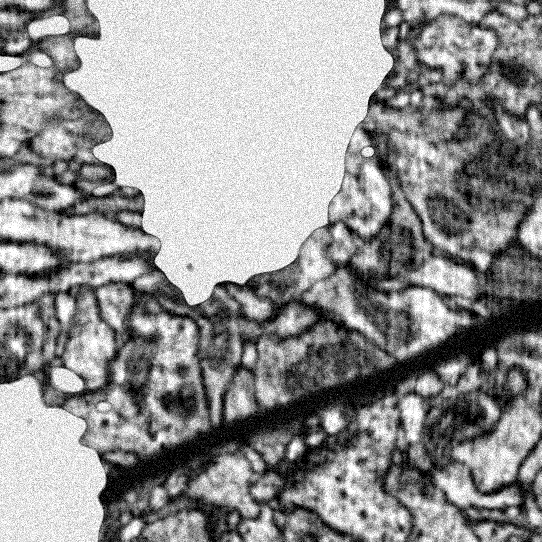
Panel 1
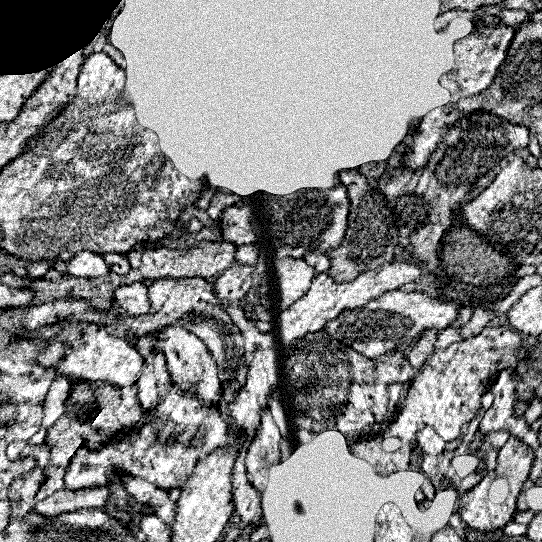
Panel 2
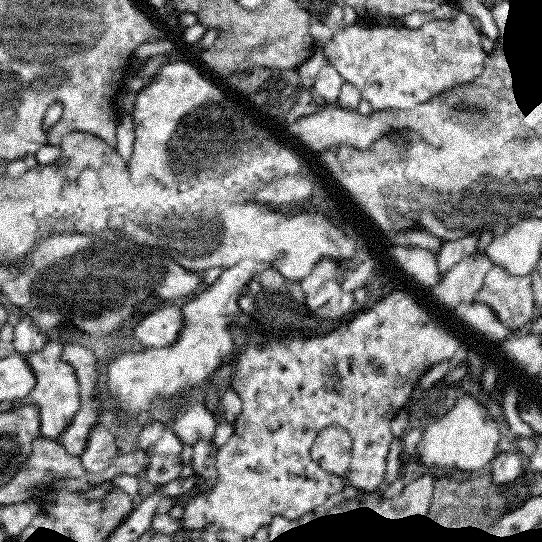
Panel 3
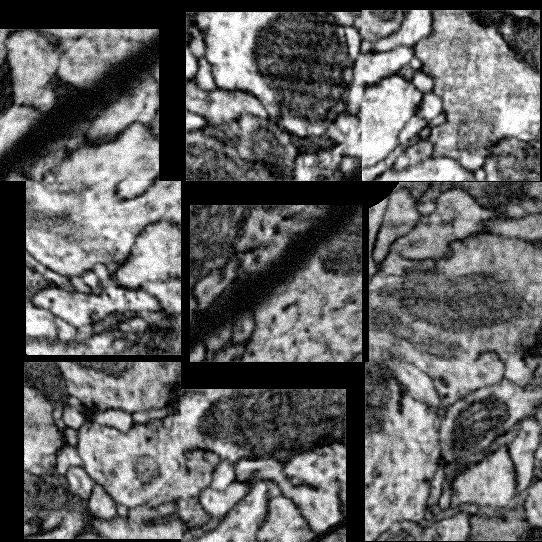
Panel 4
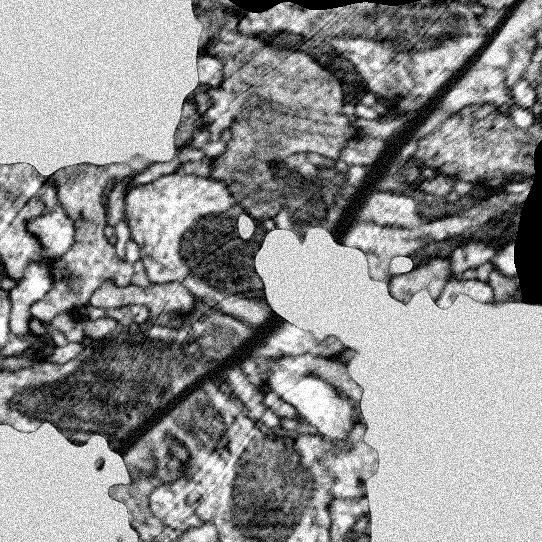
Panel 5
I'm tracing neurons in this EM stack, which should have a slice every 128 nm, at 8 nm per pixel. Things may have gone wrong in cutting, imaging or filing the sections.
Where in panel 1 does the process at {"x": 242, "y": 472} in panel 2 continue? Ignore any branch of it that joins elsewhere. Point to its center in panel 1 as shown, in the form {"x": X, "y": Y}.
{"x": 219, "y": 315}

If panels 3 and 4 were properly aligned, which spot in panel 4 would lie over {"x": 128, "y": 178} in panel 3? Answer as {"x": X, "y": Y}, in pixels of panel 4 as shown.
{"x": 216, "y": 85}

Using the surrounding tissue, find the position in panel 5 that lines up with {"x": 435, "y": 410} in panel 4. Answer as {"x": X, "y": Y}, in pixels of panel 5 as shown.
{"x": 346, "y": 511}

